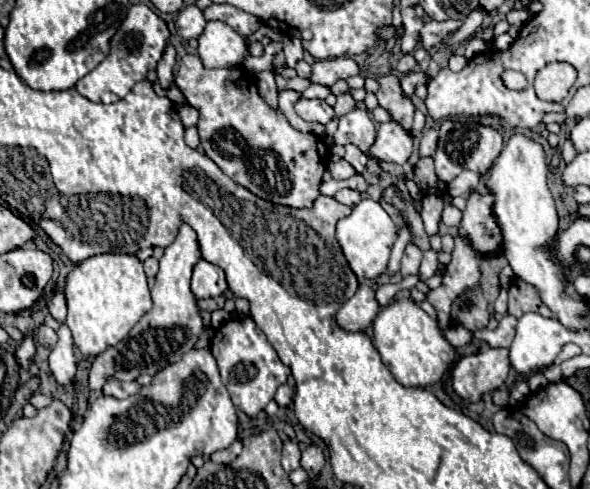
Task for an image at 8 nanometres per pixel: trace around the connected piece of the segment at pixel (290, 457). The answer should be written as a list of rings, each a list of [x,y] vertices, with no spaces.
[[[284,438],[284,450],[282,450],[282,468],[286,472],[292,472],[292,470],[298,470],[298,464],[300,464],[300,448],[296,442]]]

